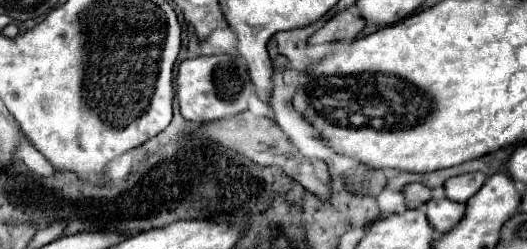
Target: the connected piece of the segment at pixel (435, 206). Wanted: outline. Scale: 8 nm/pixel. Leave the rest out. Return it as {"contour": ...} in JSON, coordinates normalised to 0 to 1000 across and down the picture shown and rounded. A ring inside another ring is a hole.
{"contour":[[[818,799],[806,815],[810,880],[833,936],[852,936],[882,863],[882,823],[852,799]]]}

